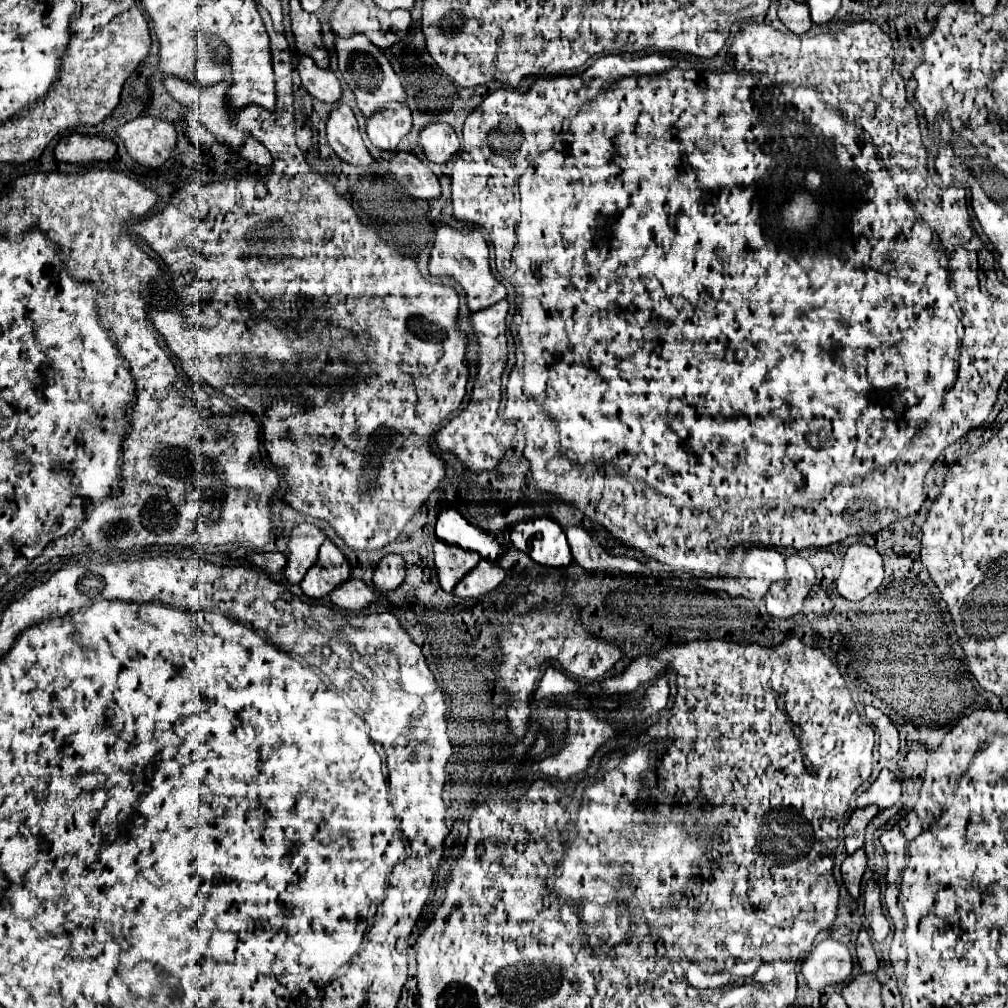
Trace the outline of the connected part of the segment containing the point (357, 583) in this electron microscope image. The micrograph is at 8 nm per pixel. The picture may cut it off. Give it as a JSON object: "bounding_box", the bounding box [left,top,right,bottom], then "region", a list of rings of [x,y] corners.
{"bounding_box":[329,578,373,612],"region":[[[349,578],[343,584],[339,584],[331,594],[329,594],[331,602],[347,612],[363,612],[373,600],[373,588],[369,588],[363,580],[357,578]]]}

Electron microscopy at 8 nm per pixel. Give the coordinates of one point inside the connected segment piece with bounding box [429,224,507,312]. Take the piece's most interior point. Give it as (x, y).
(462, 254)

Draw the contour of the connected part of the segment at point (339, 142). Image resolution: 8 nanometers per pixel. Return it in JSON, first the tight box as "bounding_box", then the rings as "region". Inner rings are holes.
{"bounding_box":[325,102,375,166],"region":[[[337,102],[333,106],[333,110],[329,112],[329,118],[325,122],[325,132],[327,132],[327,142],[329,146],[335,150],[335,154],[355,166],[373,166],[375,160],[371,158],[371,154],[367,152],[355,114],[353,110],[343,104]]]}

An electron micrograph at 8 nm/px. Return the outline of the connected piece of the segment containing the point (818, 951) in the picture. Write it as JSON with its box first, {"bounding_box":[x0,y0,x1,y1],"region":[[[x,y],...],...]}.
{"bounding_box":[801,940,853,990],"region":[[[825,940],[817,944],[805,958],[801,974],[813,990],[821,990],[833,982],[845,982],[851,976],[853,960],[845,944],[837,940]]]}

